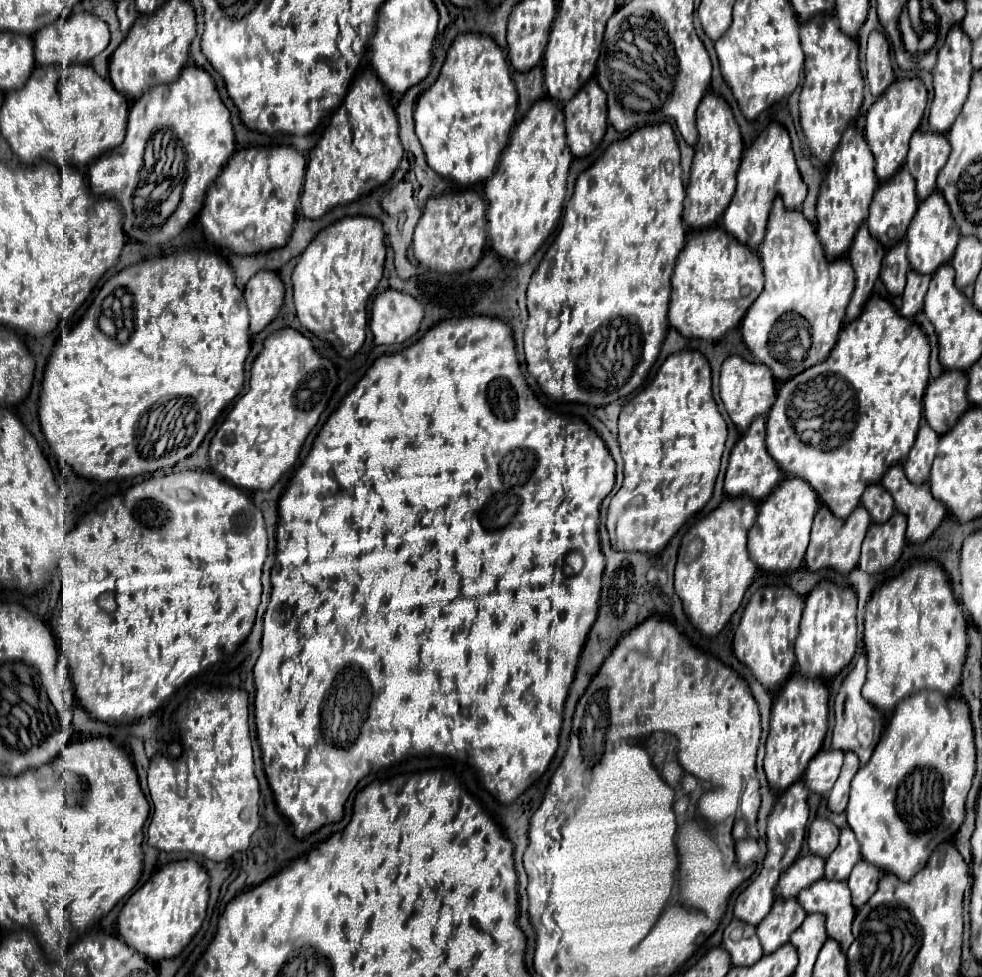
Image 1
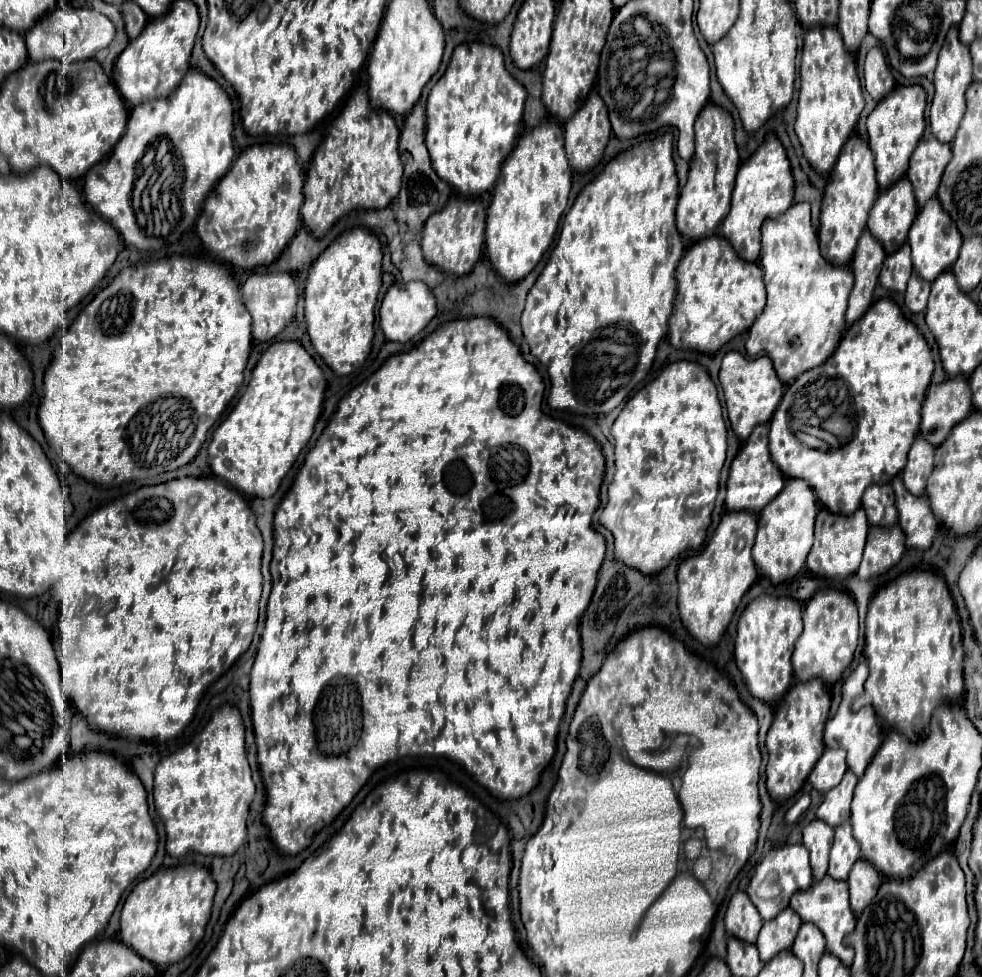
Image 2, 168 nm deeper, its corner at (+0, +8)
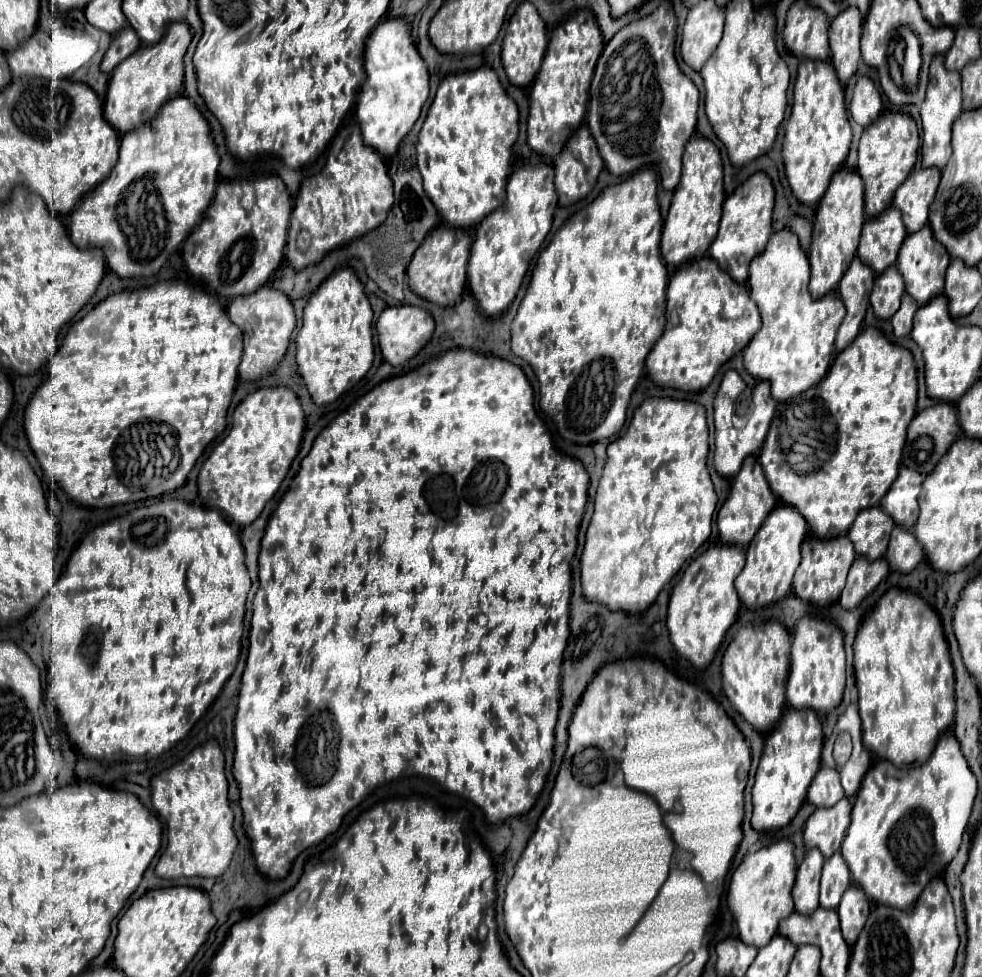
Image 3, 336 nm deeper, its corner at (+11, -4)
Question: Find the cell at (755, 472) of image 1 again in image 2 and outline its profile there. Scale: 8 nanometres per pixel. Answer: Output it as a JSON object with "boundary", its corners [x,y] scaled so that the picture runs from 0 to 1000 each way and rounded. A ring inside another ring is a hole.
{"boundary":[[[771,434],[742,477],[738,518],[740,522],[763,522],[771,526],[797,502],[797,495],[799,495],[799,489],[793,483],[793,479],[787,475],[781,461],[781,436]]]}

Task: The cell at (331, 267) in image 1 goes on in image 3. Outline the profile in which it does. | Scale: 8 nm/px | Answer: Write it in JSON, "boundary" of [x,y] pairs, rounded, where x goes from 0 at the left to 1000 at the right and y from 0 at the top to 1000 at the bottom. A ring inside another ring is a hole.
{"boundary":[[[342,276],[316,303],[310,332],[301,344],[301,371],[318,409],[324,416],[340,411],[367,391],[381,368],[379,315],[360,276]]]}

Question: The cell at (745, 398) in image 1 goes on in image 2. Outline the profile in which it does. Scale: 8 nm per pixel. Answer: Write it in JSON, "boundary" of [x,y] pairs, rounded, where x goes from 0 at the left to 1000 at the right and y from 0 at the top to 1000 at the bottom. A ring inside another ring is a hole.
{"boundary":[[[740,360],[736,364],[734,379],[732,379],[732,391],[734,391],[736,403],[738,403],[742,432],[746,436],[748,444],[757,450],[765,444],[769,434],[781,432],[787,426],[787,422],[797,405],[797,397],[799,397],[797,391],[791,387],[787,373],[781,364],[771,364],[767,368],[761,368],[753,360]]]}

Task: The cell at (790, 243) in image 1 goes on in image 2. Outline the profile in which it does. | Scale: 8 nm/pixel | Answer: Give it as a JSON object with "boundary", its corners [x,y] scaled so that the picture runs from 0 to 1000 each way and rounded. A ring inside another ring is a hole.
{"boundary":[[[822,207],[808,209],[793,223],[781,223],[775,240],[773,270],[777,272],[781,311],[763,336],[759,356],[763,364],[783,364],[793,389],[803,393],[820,379],[838,373],[850,360],[860,338],[860,317],[869,282],[867,274],[842,270],[834,260],[834,246]]]}

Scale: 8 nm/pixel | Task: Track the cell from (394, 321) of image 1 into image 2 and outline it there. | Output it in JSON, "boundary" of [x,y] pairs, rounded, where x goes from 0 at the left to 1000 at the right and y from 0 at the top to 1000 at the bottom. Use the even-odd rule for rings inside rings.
{"boundary":[[[431,289],[400,291],[386,315],[392,348],[419,348],[439,330],[443,319],[443,303]]]}

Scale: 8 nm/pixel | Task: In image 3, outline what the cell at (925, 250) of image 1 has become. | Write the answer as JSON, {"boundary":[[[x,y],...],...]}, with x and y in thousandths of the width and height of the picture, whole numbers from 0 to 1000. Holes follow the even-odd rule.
{"boundary":[[[941,231],[937,237],[925,240],[919,254],[916,254],[916,266],[914,266],[914,276],[921,285],[921,293],[923,299],[933,307],[935,313],[943,311],[945,307],[949,307],[951,303],[959,301],[961,295],[961,278],[967,270],[967,260],[965,256],[949,242],[947,231]]]}

